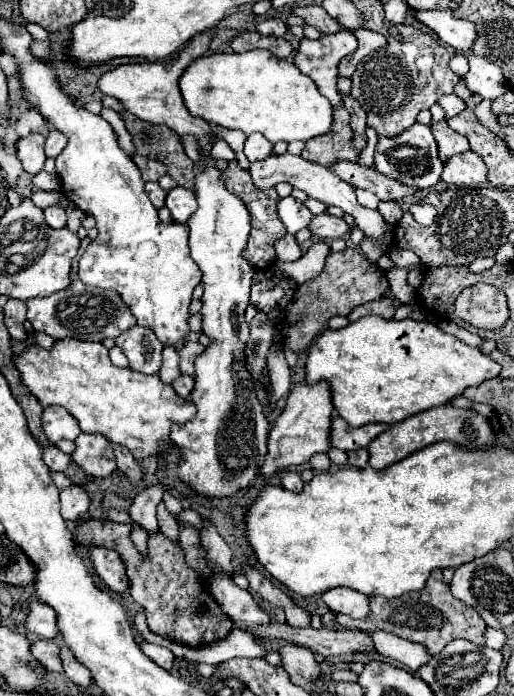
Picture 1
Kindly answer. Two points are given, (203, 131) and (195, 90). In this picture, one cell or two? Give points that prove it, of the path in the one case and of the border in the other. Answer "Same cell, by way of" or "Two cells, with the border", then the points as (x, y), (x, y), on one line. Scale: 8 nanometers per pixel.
Two cells, with the border (190, 64), (179, 78), (179, 90), (182, 93), (186, 109), (191, 113), (192, 117), (202, 118), (211, 124), (231, 129)

